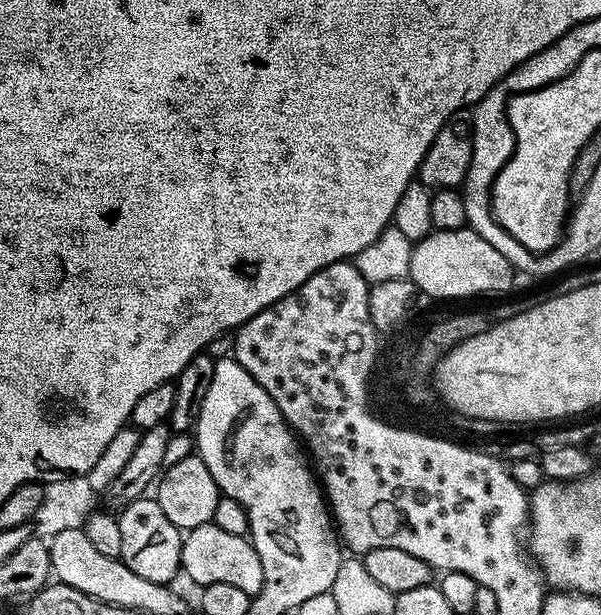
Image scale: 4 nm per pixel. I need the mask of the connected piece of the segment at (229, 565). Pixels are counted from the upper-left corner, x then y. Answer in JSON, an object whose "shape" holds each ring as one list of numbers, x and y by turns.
{"shape":[[202,524,190,529,183,536,183,559,181,572,188,576,196,586,205,584,224,584,237,586,251,597,257,595,263,585,261,558,247,536,228,534,216,524]]}

